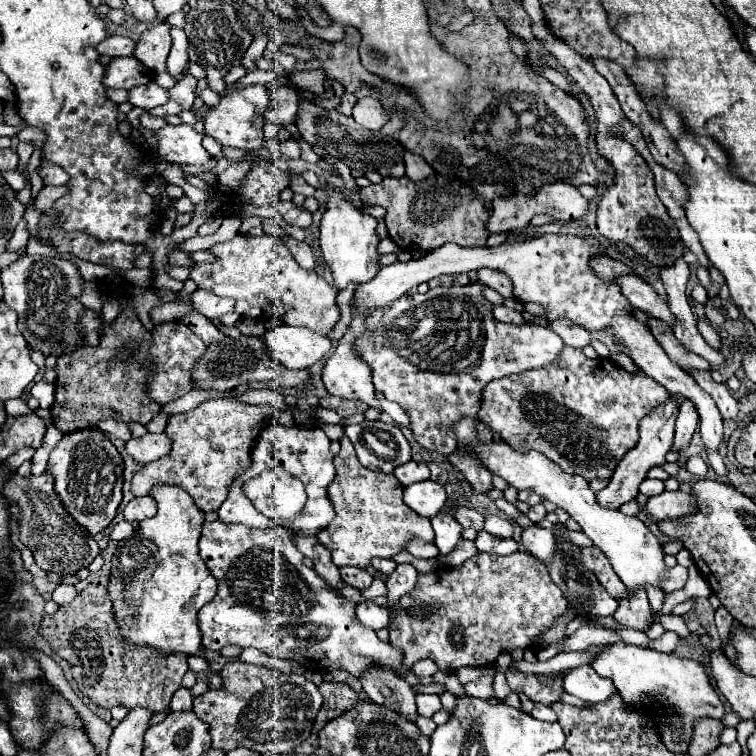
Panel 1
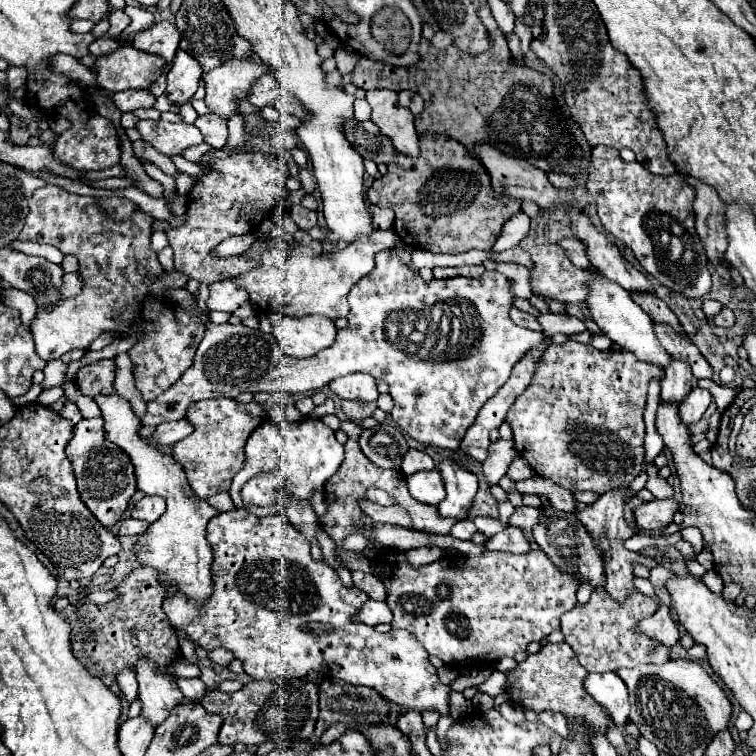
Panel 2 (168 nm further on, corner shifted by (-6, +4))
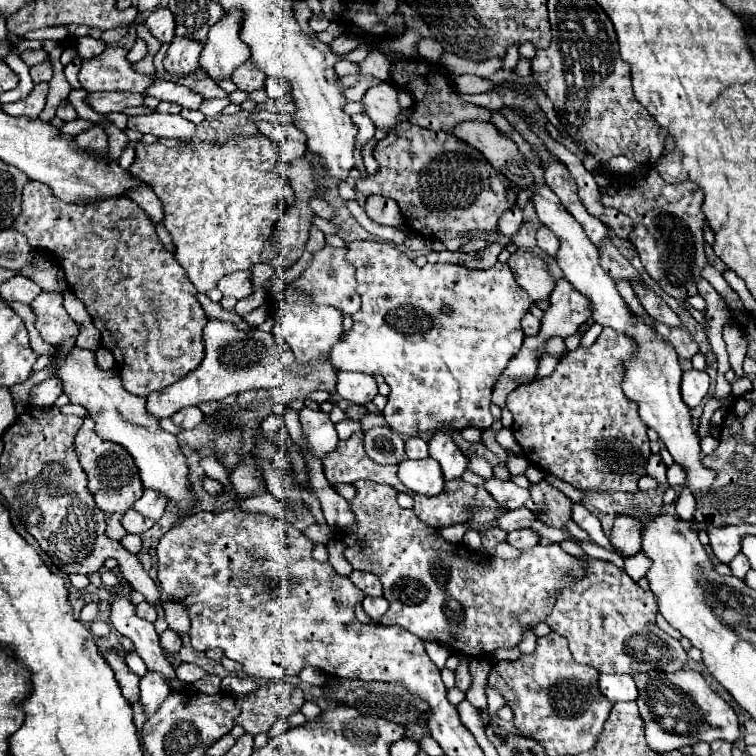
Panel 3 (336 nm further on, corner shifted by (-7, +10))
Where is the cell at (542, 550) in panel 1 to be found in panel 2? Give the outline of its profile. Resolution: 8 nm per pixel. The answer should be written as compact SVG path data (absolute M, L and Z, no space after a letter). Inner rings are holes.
M529 506L515 508L515 512L509 518L509 524L517 526L517 528L523 528L525 532L535 530L535 526L541 524L541 512L537 508L529 508Z

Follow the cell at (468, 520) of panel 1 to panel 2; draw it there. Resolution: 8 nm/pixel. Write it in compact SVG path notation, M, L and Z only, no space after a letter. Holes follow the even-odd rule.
M483 516L473 518L473 524L475 524L477 530L483 532L485 536L493 536L495 532L501 532L501 530L505 528L505 524L501 524L499 520L495 520L495 518L483 518Z

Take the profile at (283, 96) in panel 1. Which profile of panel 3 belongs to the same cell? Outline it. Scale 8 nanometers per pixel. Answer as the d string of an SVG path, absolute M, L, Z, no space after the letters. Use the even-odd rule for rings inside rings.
M246 60L240 68L236 68L236 72L232 72L230 78L240 90L246 90L246 92L254 92L262 88L266 80L264 72L260 72L252 60Z

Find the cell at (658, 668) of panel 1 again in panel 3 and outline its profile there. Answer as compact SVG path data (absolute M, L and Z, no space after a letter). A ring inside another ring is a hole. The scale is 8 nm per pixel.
M680 670L674 674L652 672L636 674L638 686L638 708L646 722L648 746L656 752L670 752L680 746L692 746L694 742L736 742L740 738L740 726L736 712L718 694L710 690L706 680L694 670Z

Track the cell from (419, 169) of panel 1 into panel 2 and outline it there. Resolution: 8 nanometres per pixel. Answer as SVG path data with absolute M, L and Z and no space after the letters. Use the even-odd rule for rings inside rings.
M369 90L367 102L371 104L371 120L379 126L379 130L389 136L399 148L401 154L417 158L419 156L419 138L413 126L411 110L399 106L397 92L393 90Z

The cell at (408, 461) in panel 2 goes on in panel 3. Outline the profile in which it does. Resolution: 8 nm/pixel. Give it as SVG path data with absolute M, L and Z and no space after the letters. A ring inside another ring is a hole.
M414 436L414 438L408 438L406 440L406 454L408 458L412 460L418 460L418 458L428 458L428 446L422 438Z

